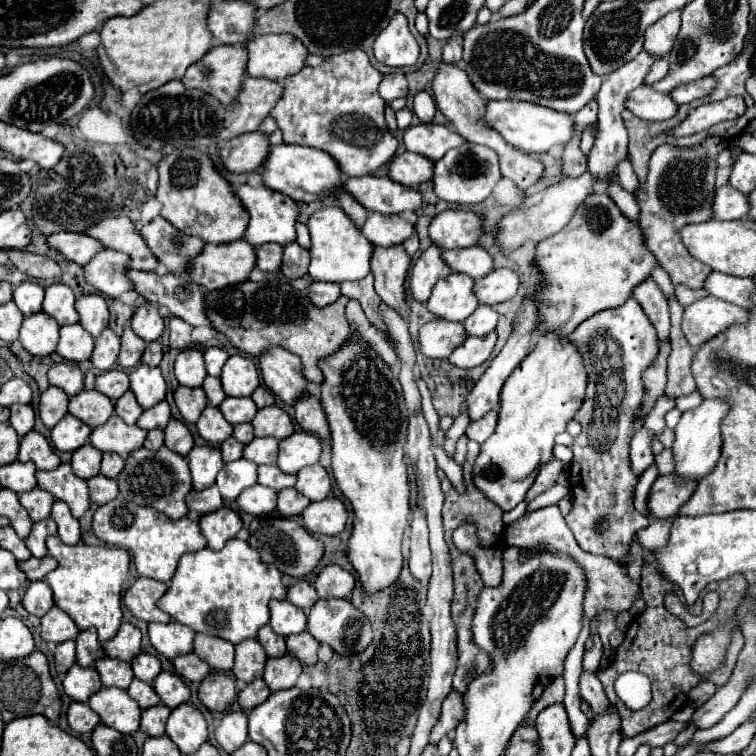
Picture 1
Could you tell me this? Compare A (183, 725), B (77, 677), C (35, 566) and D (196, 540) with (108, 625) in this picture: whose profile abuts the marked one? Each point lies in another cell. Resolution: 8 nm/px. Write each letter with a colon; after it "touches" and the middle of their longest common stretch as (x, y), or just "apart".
A: apart
B: apart
C: touches (52, 569)
D: touches (119, 547)

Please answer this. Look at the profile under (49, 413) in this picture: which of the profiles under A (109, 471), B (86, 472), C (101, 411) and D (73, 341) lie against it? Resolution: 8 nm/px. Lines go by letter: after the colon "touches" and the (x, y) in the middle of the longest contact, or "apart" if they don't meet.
A: apart
B: apart
C: touches (67, 404)
D: apart

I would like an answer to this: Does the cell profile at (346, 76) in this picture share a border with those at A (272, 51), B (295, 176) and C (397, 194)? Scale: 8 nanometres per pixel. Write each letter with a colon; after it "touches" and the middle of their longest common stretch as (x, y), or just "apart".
A: touches (295, 73)
B: touches (320, 149)
C: touches (360, 176)

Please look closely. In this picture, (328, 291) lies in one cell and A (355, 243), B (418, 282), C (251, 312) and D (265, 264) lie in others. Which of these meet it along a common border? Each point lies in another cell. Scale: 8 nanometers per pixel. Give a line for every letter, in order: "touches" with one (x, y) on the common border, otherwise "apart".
A: touches (327, 282)
B: apart
C: touches (320, 305)
D: apart

